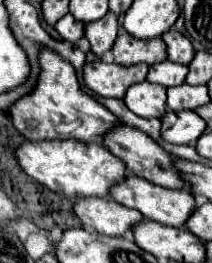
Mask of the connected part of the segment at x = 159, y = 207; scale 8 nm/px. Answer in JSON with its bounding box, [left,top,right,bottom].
[110,174,196,228]

